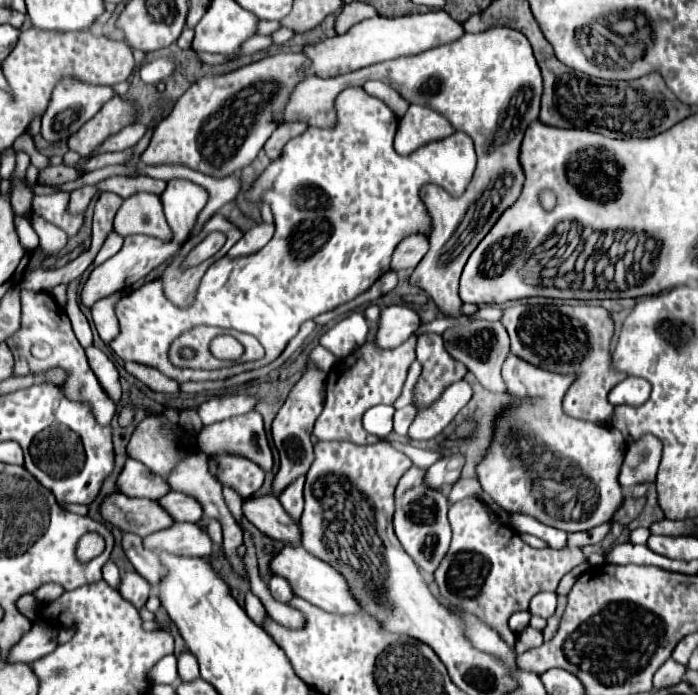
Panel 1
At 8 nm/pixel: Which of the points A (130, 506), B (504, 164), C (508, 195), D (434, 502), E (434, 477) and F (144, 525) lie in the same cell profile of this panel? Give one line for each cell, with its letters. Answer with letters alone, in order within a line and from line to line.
A F
B C
D
E

